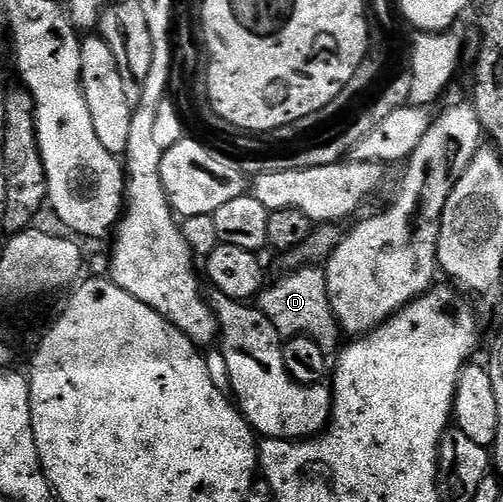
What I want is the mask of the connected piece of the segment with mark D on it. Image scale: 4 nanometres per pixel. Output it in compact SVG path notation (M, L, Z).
M314 267L295 268L275 285L267 284L256 298L256 308L270 320L272 327L276 327L276 331L283 338L310 337L330 355L339 348L340 326L328 299L325 268L310 268Z

